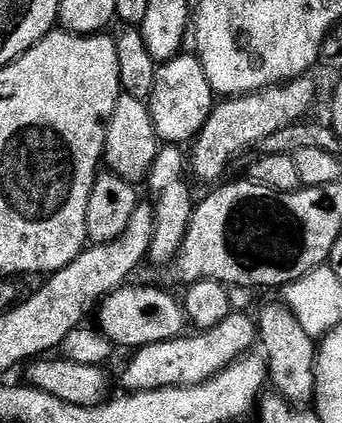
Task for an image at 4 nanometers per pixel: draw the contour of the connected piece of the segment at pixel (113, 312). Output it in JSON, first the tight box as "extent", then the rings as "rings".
{"extent":[98,285,186,348],"rings":[[[125,285],[110,292],[99,304],[100,325],[98,331],[117,348],[153,347],[155,343],[168,343],[181,338],[186,327],[185,310],[181,300],[156,287],[132,287]]]}

